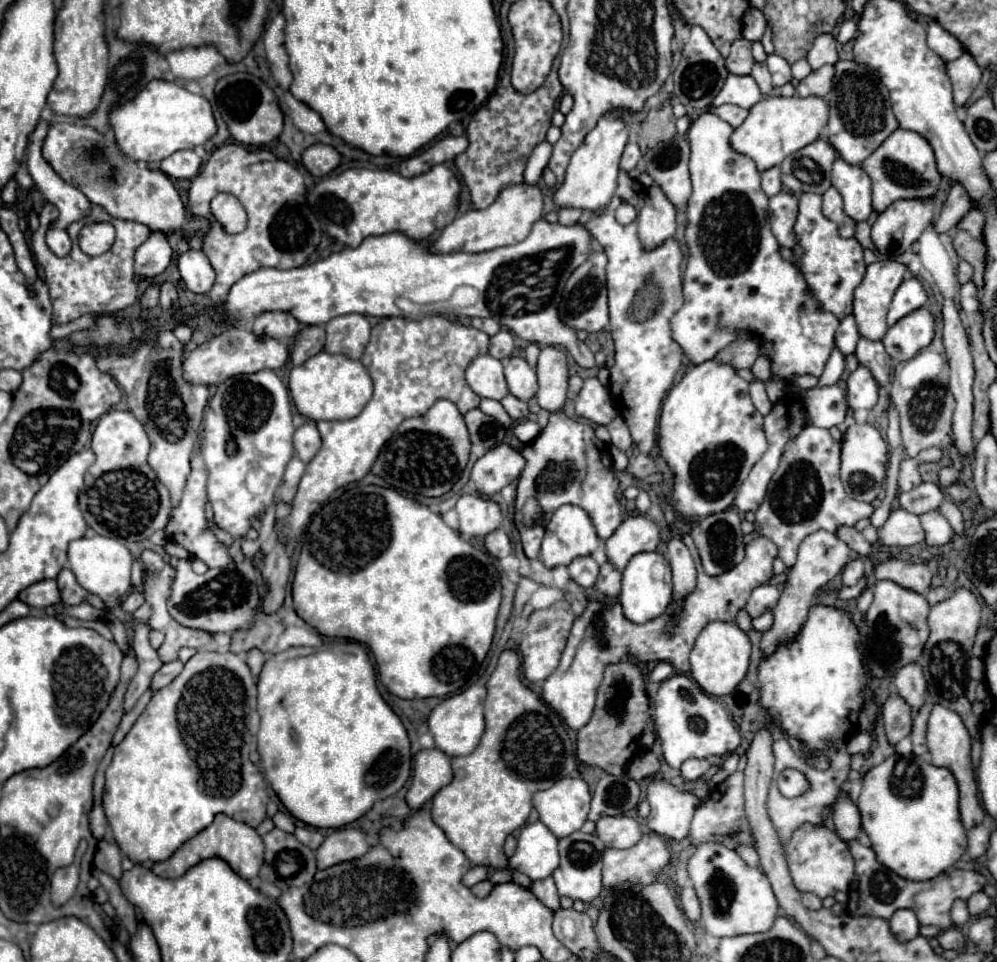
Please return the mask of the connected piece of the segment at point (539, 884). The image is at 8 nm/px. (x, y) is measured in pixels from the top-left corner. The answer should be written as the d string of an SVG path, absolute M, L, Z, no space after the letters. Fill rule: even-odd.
M545 878L545 880L537 880L533 882L531 886L531 892L551 910L559 910L559 892L557 892L557 886L553 882L553 878Z

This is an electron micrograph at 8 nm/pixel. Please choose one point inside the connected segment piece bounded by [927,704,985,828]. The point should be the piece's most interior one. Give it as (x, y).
(949, 743)

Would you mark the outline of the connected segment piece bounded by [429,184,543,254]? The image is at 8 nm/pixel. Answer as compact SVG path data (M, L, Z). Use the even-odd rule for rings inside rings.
M513 184L509 188L503 188L497 196L497 200L485 208L485 210L469 210L455 218L455 222L429 244L433 252L447 254L447 252L487 252L493 248L509 246L521 242L531 226L541 218L543 210L543 198L537 186L525 186L525 184Z

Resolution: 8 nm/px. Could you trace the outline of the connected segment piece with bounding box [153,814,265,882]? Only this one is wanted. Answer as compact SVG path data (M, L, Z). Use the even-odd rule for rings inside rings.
M217 814L213 824L205 830L201 830L197 836L193 836L189 842L185 842L169 860L165 862L157 862L153 864L153 872L161 878L179 878L183 876L189 868L193 868L195 864L199 864L201 860L207 860L207 858L221 858L225 860L243 880L251 882L257 878L259 874L259 868L263 864L263 842L261 842L261 836L247 824L243 822L237 822L225 814Z

